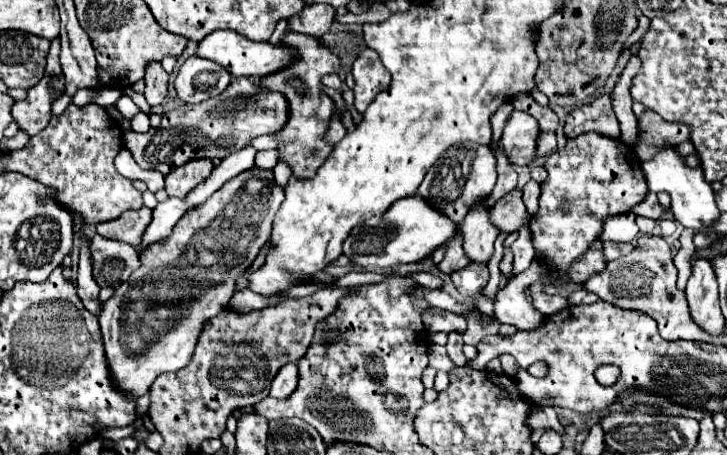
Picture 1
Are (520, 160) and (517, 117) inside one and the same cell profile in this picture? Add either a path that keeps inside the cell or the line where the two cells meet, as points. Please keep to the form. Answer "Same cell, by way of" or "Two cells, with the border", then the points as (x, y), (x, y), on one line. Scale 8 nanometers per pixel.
Same cell, by way of (530, 149)

